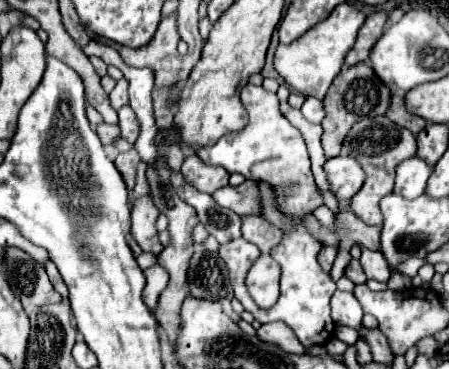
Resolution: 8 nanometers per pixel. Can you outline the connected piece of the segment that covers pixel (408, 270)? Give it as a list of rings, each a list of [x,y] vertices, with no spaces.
[[[410,258],[410,260],[406,260],[406,262],[398,264],[398,266],[394,266],[392,270],[398,270],[398,272],[402,272],[402,274],[414,278],[414,276],[418,274],[418,268],[424,266],[424,264],[426,264],[426,258]]]

